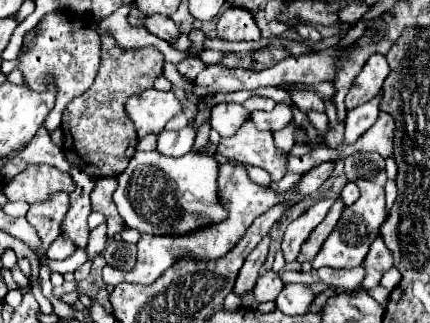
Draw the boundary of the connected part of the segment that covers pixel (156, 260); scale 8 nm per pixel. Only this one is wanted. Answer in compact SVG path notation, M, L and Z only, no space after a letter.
M324 162L320 166L316 166L312 172L308 172L302 182L298 192L274 192L270 188L264 188L260 184L254 184L250 180L250 176L246 174L244 168L232 166L232 164L220 164L218 168L218 198L224 206L224 210L228 212L228 216L222 222L216 224L208 224L204 228L198 228L190 234L184 236L148 236L142 234L138 240L138 262L130 272L120 272L120 270L112 270L112 268L104 268L104 284L106 286L118 286L122 282L136 282L136 284L152 284L154 280L158 280L170 266L174 266L176 262L188 258L194 262L208 262L208 260L218 260L222 256L226 256L244 236L244 232L250 228L250 224L262 216L270 206L282 202L282 200L290 200L290 202L300 202L306 196L316 194L316 190L320 188L320 184L330 176L334 164L332 162Z

